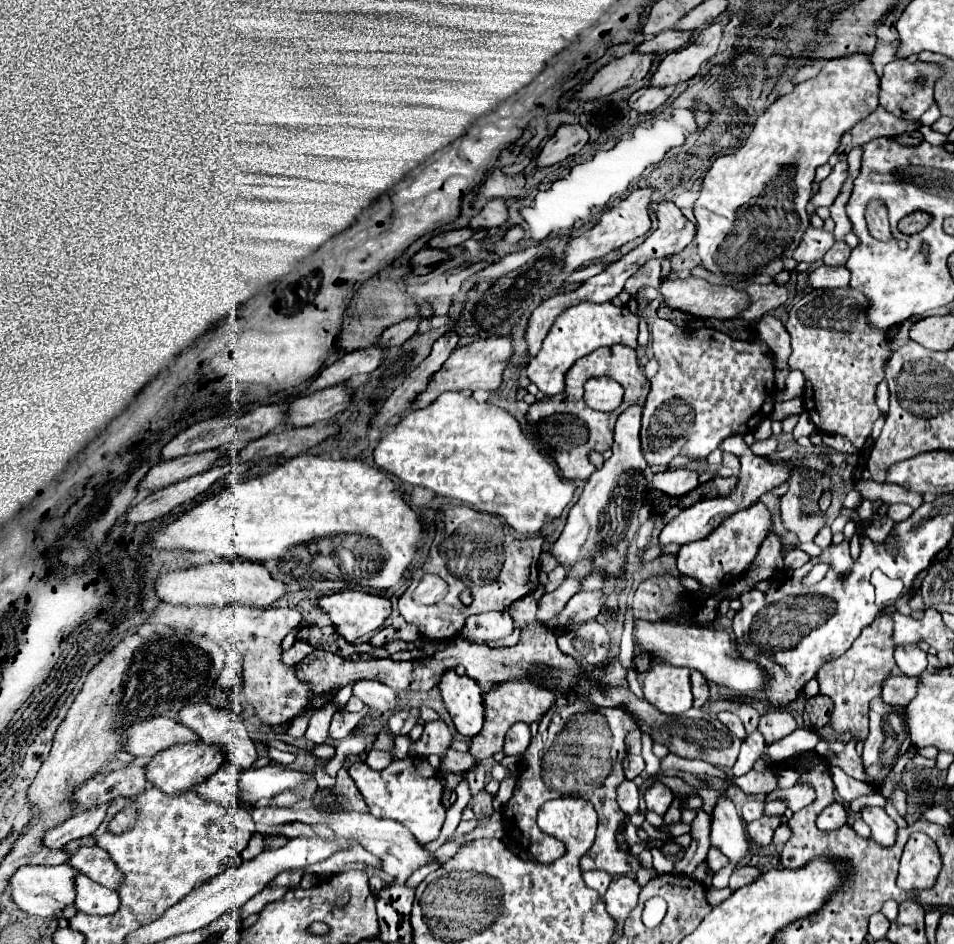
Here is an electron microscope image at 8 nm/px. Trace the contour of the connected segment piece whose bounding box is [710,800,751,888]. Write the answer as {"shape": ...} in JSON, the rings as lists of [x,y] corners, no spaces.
{"shape":[[[721,800],[711,814],[711,820],[710,842],[713,846],[719,846],[719,850],[729,858],[729,864],[713,876],[713,886],[725,888],[731,872],[751,852],[751,840],[745,832],[743,818],[737,814],[731,800]]]}

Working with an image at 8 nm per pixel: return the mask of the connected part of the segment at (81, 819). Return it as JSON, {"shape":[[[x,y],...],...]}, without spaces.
{"shape":[[[105,802],[101,806],[93,806],[85,812],[73,814],[63,826],[57,826],[55,830],[47,832],[47,838],[43,840],[45,846],[63,848],[71,840],[91,836],[99,828],[99,824],[105,820],[105,814],[107,814],[109,806],[111,806],[111,802]]]}

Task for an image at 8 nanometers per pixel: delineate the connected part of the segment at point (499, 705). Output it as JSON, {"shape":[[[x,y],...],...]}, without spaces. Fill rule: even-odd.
{"shape":[[[507,682],[507,686],[499,686],[499,690],[489,690],[487,694],[483,694],[483,698],[485,698],[485,714],[487,714],[485,726],[481,734],[477,734],[471,740],[471,750],[469,750],[479,760],[493,756],[503,748],[505,734],[515,722],[533,724],[555,704],[555,694],[551,690],[543,690],[543,686],[535,686],[533,682]]]}

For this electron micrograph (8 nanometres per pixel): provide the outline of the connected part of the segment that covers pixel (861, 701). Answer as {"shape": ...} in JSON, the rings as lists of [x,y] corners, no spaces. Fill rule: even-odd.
{"shape":[[[881,614],[865,626],[859,634],[859,638],[853,642],[853,646],[835,660],[825,662],[817,670],[817,682],[819,682],[819,694],[833,700],[833,712],[827,722],[837,734],[853,734],[859,740],[865,740],[869,734],[869,702],[877,696],[881,696],[883,682],[889,678],[895,660],[893,660],[893,618],[889,614]]]}

